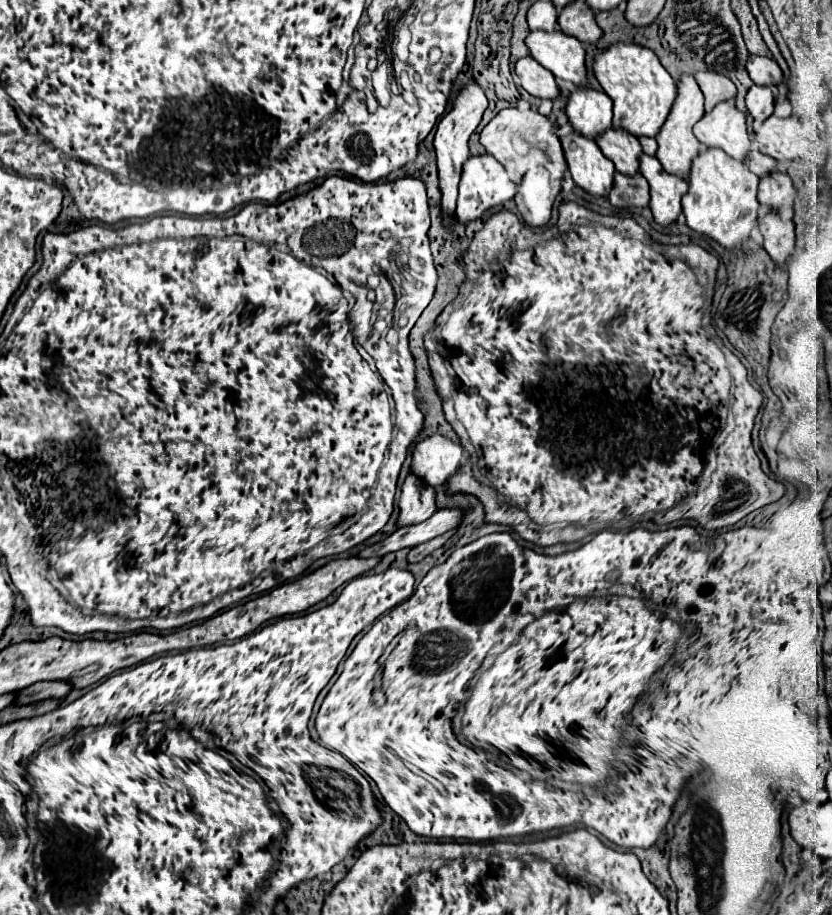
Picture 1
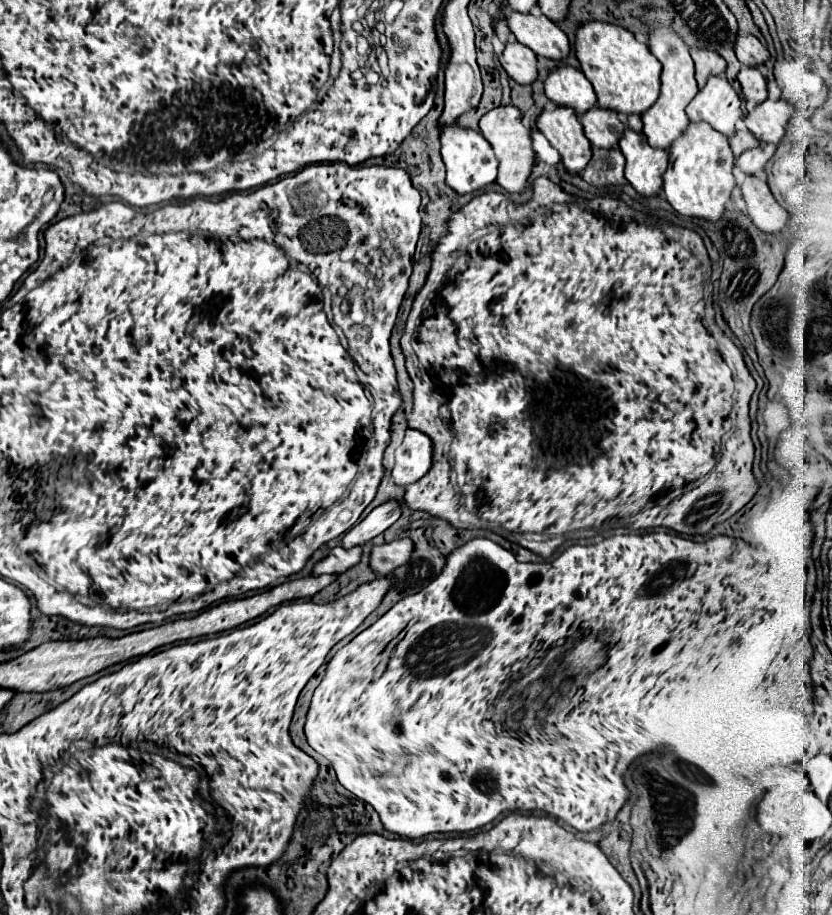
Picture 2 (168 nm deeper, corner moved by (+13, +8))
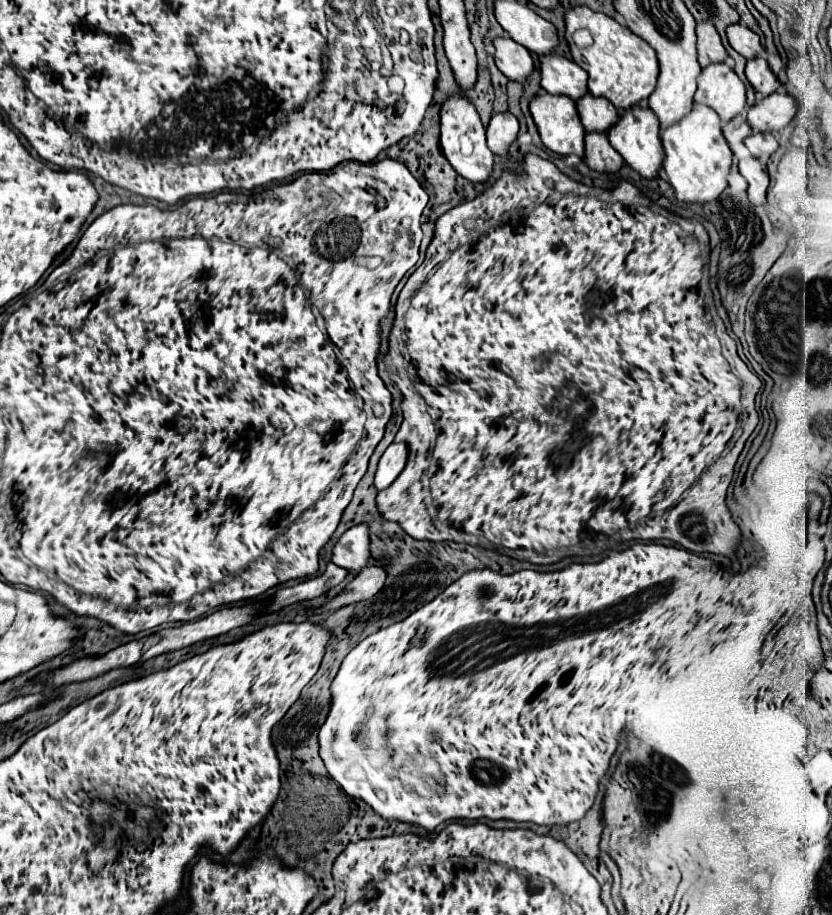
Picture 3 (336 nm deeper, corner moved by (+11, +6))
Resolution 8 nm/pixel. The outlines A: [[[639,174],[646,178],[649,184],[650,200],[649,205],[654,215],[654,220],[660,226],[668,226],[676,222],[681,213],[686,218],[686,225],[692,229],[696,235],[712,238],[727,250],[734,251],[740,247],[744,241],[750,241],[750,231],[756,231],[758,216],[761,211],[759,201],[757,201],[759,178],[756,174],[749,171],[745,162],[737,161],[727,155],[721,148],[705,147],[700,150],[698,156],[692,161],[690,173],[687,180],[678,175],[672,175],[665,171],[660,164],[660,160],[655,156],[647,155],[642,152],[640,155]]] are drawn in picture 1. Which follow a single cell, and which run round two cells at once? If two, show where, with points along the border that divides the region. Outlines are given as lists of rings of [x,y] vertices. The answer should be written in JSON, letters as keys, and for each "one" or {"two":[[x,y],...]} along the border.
{"A":{"two":[[687,180],[687,190],[680,200],[680,208],[683,212]]}}

